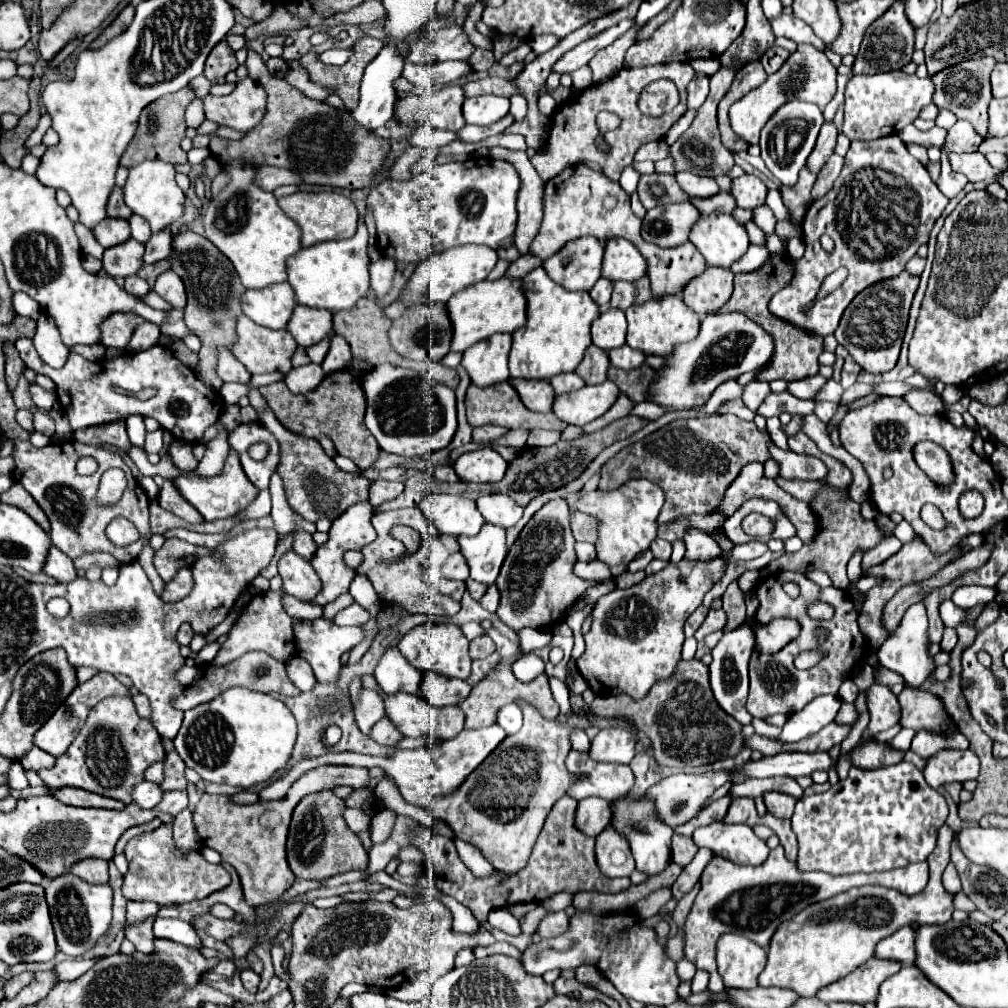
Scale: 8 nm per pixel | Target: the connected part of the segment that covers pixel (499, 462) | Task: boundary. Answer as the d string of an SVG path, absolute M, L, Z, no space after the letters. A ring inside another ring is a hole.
M492 448L464 452L452 464L462 482L498 482L506 472L506 460Z

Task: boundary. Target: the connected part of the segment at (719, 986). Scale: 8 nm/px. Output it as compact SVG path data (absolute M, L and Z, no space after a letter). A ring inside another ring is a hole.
M778 846L770 852L770 858L760 866L740 866L726 858L714 856L702 874L702 888L686 916L682 938L684 938L684 958L690 960L698 970L710 974L708 990L720 994L724 990L722 978L716 970L716 940L722 932L736 932L752 938L762 948L768 946L770 936L782 920L798 914L808 904L832 898L840 892L860 886L884 886L898 890L902 894L918 894L928 882L928 864L918 862L904 868L894 868L880 874L850 874L850 876L830 876L824 872L798 872L796 864L784 856L784 848Z

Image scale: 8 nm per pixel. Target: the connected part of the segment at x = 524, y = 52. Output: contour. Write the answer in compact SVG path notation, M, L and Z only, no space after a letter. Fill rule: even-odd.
M524 40L518 48L514 48L514 50L510 50L506 56L502 56L502 60L500 60L500 64L502 66L512 66L512 64L516 64L516 62L522 62L526 56L528 56L528 52L530 52L532 48L528 46L528 42Z

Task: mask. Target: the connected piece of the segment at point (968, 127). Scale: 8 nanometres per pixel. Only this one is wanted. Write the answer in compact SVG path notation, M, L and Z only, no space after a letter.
M958 120L946 134L944 146L940 150L942 152L942 160L946 160L948 154L952 154L952 152L956 152L956 154L976 152L980 144L982 144L982 138L974 130L974 126L970 122L966 122L966 120Z

